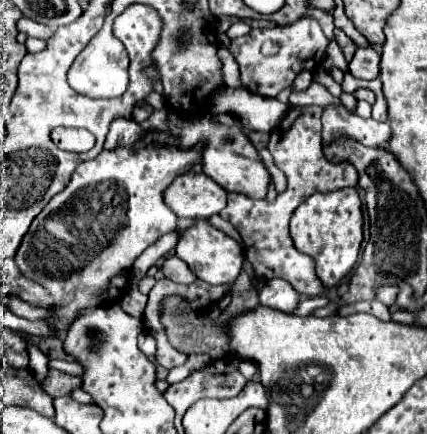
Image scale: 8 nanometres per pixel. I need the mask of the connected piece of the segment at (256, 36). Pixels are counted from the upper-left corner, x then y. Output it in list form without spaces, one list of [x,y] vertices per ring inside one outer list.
[[[301,17],[289,25],[277,25],[271,29],[251,29],[249,35],[233,39],[229,51],[239,63],[241,81],[245,89],[263,97],[275,97],[279,91],[293,83],[301,69],[319,67],[321,59],[325,57],[327,45],[329,41],[321,31],[319,21],[311,17]]]

